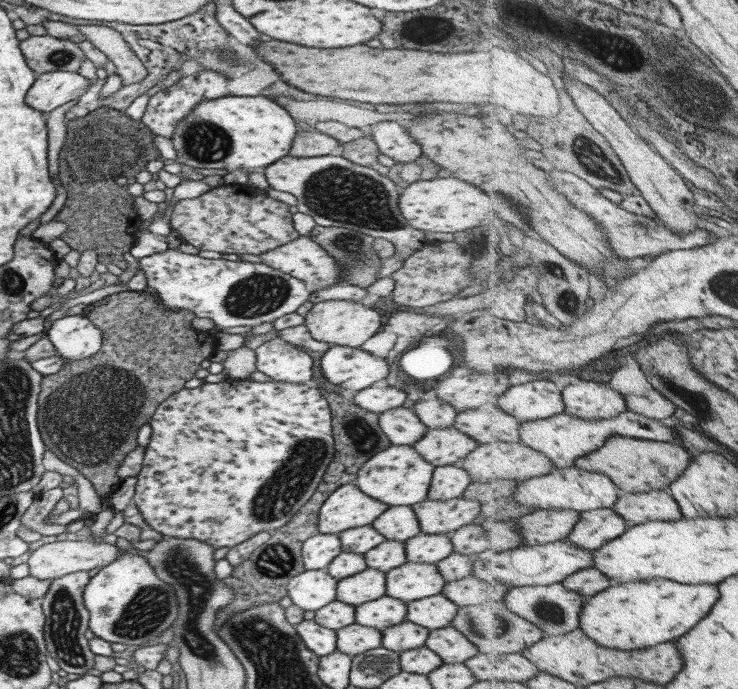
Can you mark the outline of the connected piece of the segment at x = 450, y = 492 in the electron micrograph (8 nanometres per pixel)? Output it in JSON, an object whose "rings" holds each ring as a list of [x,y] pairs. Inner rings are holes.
{"rings":[[[458,464],[436,466],[425,499],[447,500],[459,497],[470,483],[472,481],[467,472]]]}

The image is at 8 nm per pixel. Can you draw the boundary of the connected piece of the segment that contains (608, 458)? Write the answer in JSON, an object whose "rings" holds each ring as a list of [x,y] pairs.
{"rings":[[[611,436],[597,451],[577,459],[577,467],[600,474],[607,474],[623,493],[649,492],[653,489],[668,490],[670,485],[684,475],[691,464],[689,450],[670,442],[643,440],[625,436]]]}

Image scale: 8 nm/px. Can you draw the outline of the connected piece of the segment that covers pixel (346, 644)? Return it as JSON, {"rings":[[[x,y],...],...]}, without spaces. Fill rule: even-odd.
{"rings":[[[349,624],[335,631],[336,650],[351,657],[380,646],[381,633],[371,627]]]}

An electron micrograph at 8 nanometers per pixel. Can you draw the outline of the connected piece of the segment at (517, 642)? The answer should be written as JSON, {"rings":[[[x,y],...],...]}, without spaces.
{"rings":[[[456,614],[450,625],[456,631],[461,632],[465,639],[471,641],[479,653],[517,653],[523,652],[527,647],[535,645],[547,634],[539,625],[519,616],[519,620],[513,624],[511,630],[501,634],[499,638],[483,638],[473,632],[471,624]]]}

